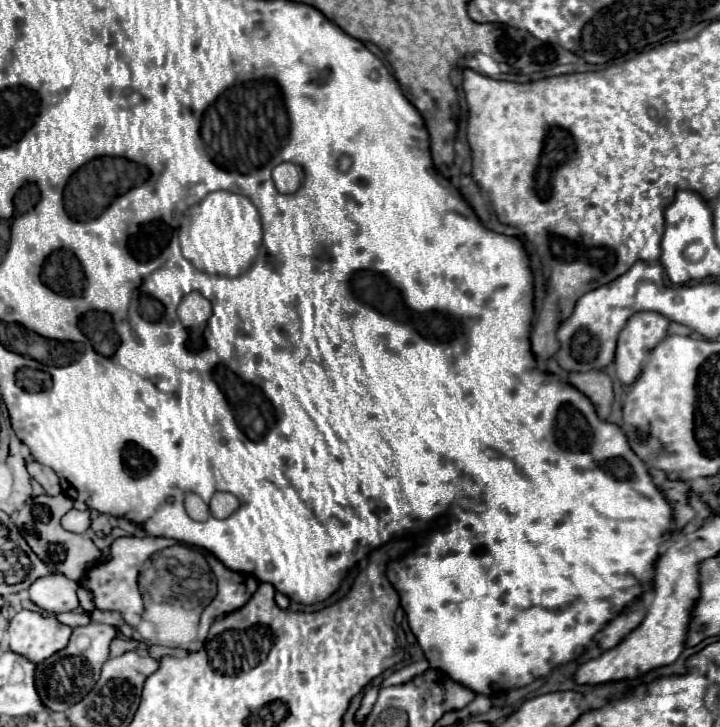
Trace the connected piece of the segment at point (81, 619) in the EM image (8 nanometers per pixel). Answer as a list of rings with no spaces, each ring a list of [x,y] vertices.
[[[64,612],[64,614],[58,614],[56,616],[62,624],[68,624],[70,628],[76,628],[76,626],[86,626],[90,622],[90,614],[88,612]]]

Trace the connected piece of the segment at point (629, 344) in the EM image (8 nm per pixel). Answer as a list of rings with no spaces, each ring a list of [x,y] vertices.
[[[636,312],[626,328],[620,332],[618,338],[618,348],[616,348],[616,376],[622,384],[632,384],[636,380],[636,376],[640,374],[642,362],[646,360],[646,356],[650,354],[650,350],[668,334],[668,318],[664,318],[658,312]]]

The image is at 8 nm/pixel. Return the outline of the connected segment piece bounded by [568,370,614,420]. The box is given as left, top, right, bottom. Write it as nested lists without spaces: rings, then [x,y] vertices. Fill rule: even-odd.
[[[602,370],[572,372],[568,376],[568,382],[594,404],[600,420],[608,418],[610,406],[614,400],[614,392],[612,392],[612,380],[608,378],[606,372],[602,372]]]

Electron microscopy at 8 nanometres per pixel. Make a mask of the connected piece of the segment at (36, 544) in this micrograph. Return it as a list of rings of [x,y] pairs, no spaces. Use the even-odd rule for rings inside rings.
[[[64,494],[58,496],[34,496],[30,498],[22,510],[16,516],[16,526],[20,530],[20,534],[24,536],[24,540],[28,542],[28,546],[32,548],[32,552],[52,570],[58,574],[68,576],[70,580],[80,580],[82,572],[86,572],[86,568],[90,564],[96,564],[100,558],[100,550],[94,546],[94,542],[86,536],[86,534],[76,534],[76,532],[68,532],[60,526],[60,518],[62,514],[66,514],[72,508],[72,500]]]

